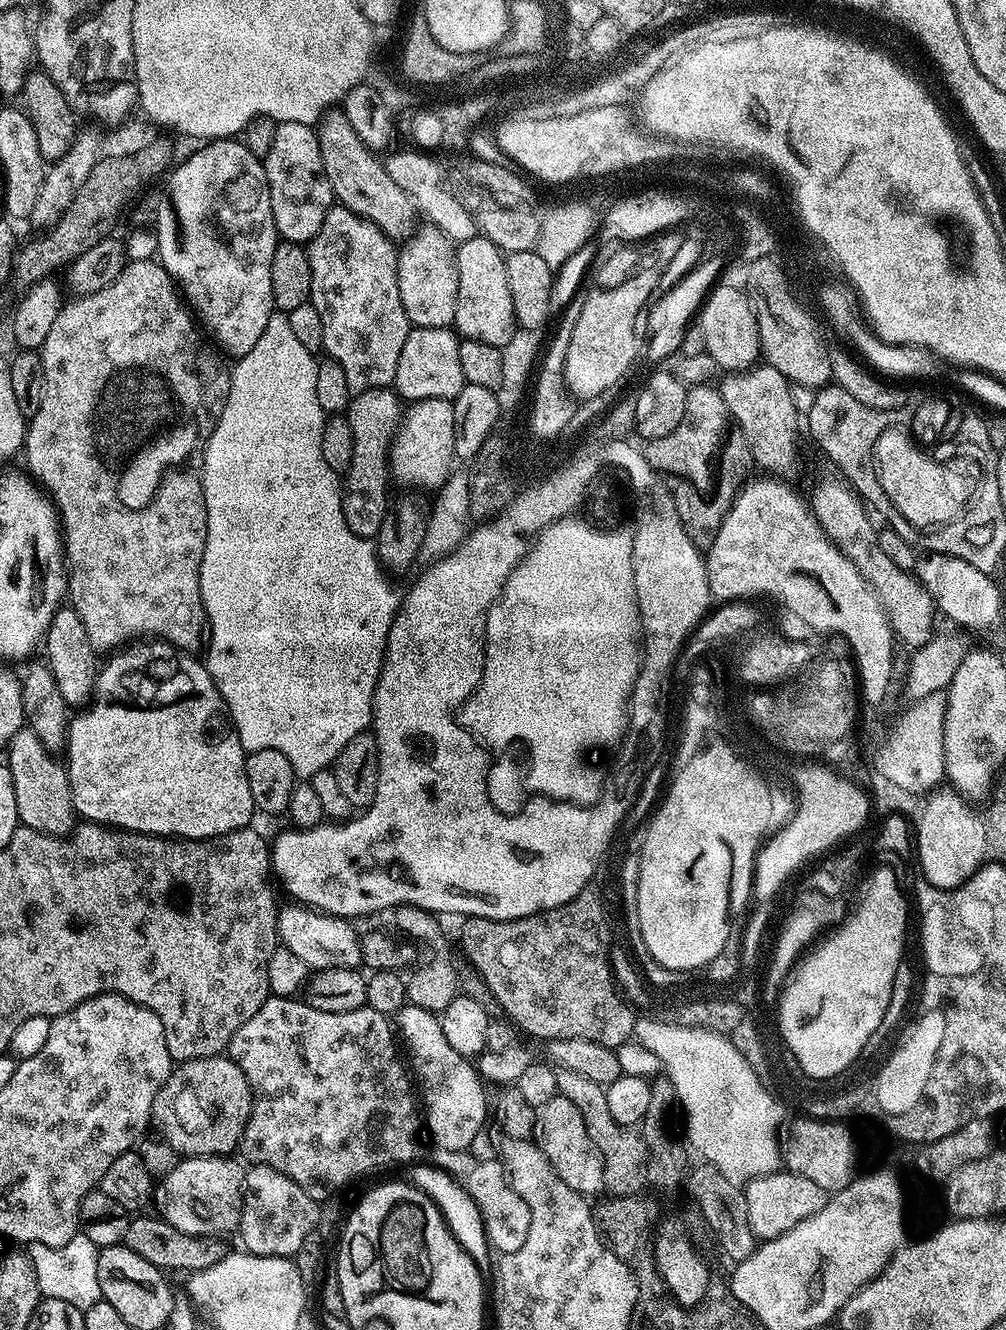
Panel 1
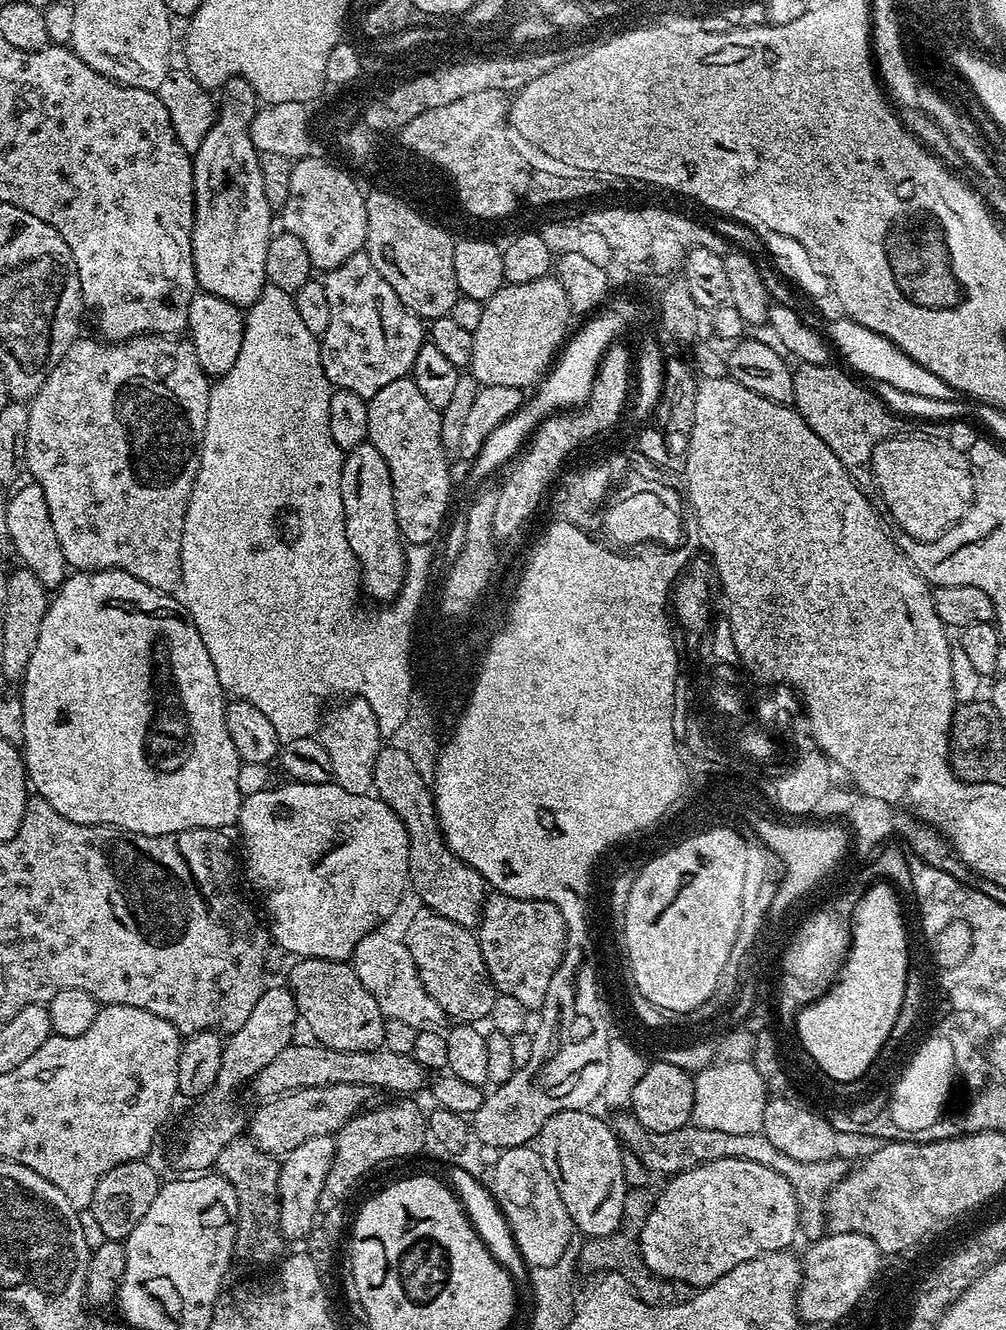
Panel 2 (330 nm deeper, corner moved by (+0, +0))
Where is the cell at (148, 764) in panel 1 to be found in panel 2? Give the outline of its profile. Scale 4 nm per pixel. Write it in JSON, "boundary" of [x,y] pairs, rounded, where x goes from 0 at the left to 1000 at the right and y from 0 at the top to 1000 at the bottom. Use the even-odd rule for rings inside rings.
{"boundary":[[[104,427],[102,430],[81,430],[73,429],[71,432],[65,435],[59,442],[55,443],[54,450],[49,453],[46,459],[46,465],[42,465],[42,474],[38,476],[38,486],[34,486],[34,495],[30,495],[27,504],[24,505],[22,509],[22,515],[24,514],[24,522],[22,521],[22,527],[24,529],[24,557],[22,559],[22,571],[26,578],[27,586],[30,587],[31,592],[34,593],[35,598],[46,600],[46,603],[50,603],[50,606],[54,606],[54,609],[58,609],[58,612],[62,612],[66,615],[70,615],[79,620],[105,620],[109,623],[123,623],[127,626],[136,626],[137,627],[145,627],[146,629],[160,629],[166,626],[180,626],[186,623],[217,623],[226,623],[226,620],[234,620],[239,616],[239,606],[241,599],[237,594],[237,579],[240,574],[237,570],[237,564],[233,564],[233,558],[229,558],[229,549],[225,549],[225,540],[223,539],[223,530],[225,529],[225,521],[223,517],[217,513],[217,507],[213,504],[213,498],[209,498],[209,489],[205,489],[205,483],[201,483],[201,480],[197,477],[197,474],[191,470],[190,466],[179,463],[166,463],[163,460],[130,460],[127,457],[118,457],[109,452],[114,448],[131,448],[134,445],[142,446],[144,444],[143,438],[137,435],[133,435],[129,432],[119,429],[117,427]]]}

